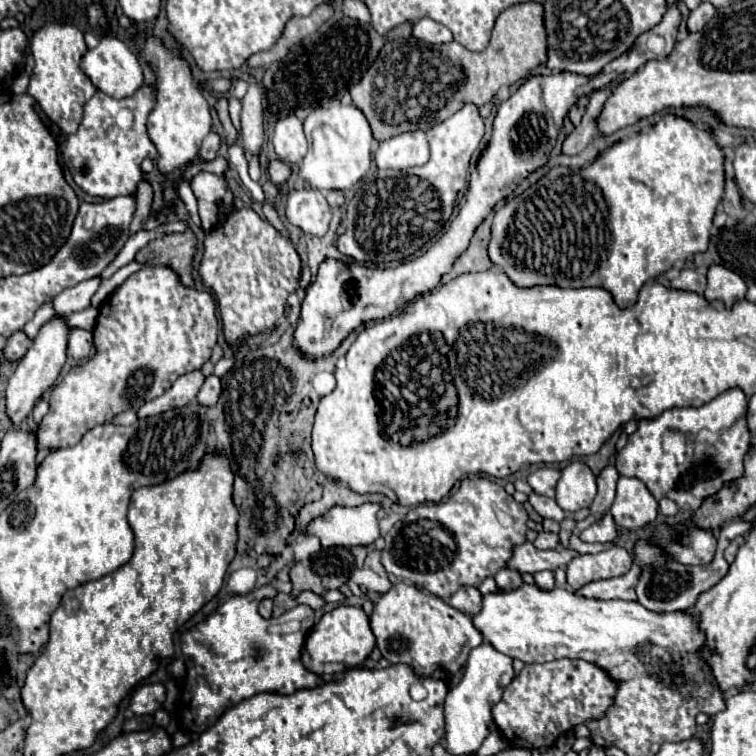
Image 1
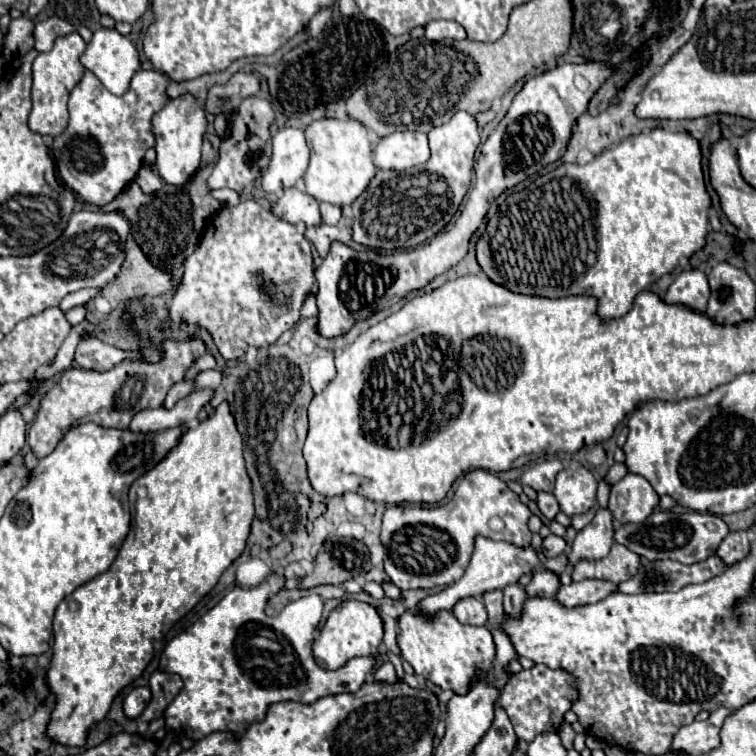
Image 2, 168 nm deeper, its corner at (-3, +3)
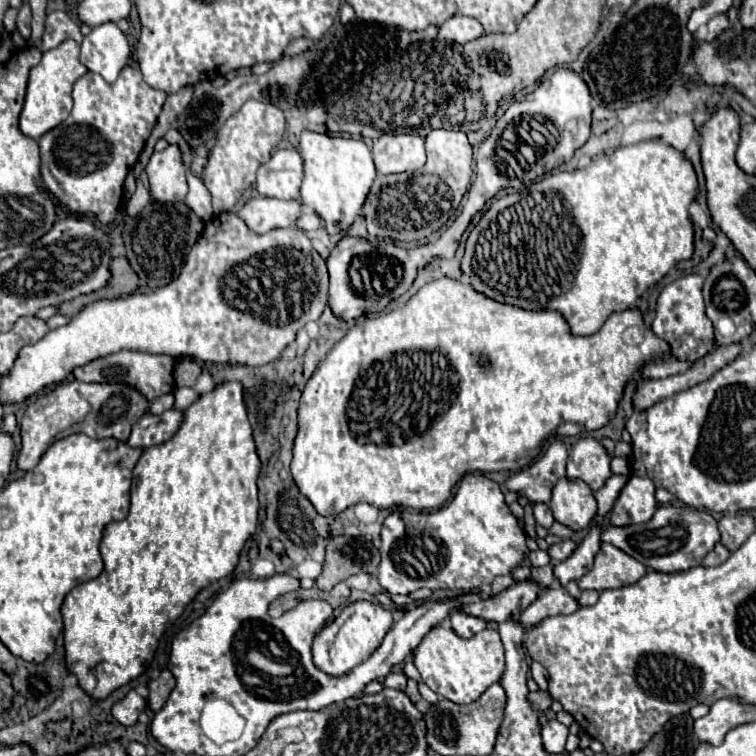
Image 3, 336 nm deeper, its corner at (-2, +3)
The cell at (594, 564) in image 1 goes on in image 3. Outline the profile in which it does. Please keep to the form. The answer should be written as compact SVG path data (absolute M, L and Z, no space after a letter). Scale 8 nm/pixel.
M603 543L595 557L595 565L577 583L579 589L619 589L637 583L647 573L645 565L623 553L611 543Z

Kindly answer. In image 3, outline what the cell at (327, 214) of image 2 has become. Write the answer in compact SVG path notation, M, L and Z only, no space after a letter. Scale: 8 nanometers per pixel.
M305 209L305 211L303 211L303 215L301 215L301 217L299 217L299 221L297 221L297 227L299 227L299 229L303 229L303 231L319 229L319 227L323 227L323 225L325 225L323 217L321 217L317 211L313 211L313 209Z

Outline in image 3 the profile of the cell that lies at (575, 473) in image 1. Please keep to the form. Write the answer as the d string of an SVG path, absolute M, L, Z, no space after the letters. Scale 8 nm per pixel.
M559 479L553 487L553 497L549 501L555 521L577 529L589 527L597 513L597 501L593 491L581 479Z

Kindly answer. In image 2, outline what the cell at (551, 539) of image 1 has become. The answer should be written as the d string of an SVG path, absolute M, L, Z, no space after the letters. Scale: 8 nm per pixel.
M548 535L544 541L542 541L542 553L546 557L558 557L566 551L566 541L562 537L556 537L556 535Z

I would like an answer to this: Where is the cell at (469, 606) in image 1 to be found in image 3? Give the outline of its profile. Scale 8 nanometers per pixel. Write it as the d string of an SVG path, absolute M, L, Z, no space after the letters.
M453 613L451 615L451 627L459 637L469 639L471 635L483 631L487 627L487 623L479 617L473 617L473 615L467 615L467 613Z

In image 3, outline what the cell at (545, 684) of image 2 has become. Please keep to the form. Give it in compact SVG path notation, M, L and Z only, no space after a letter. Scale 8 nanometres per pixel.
M539 689L539 691L531 691L527 699L529 699L529 703L533 705L533 709L539 711L539 713L551 709L551 703L553 703L549 691L543 691L543 689Z

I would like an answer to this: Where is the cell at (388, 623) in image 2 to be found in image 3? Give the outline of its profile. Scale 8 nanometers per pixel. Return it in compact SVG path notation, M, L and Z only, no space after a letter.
M391 672L382 682L385 688L405 691L408 679L403 672Z

